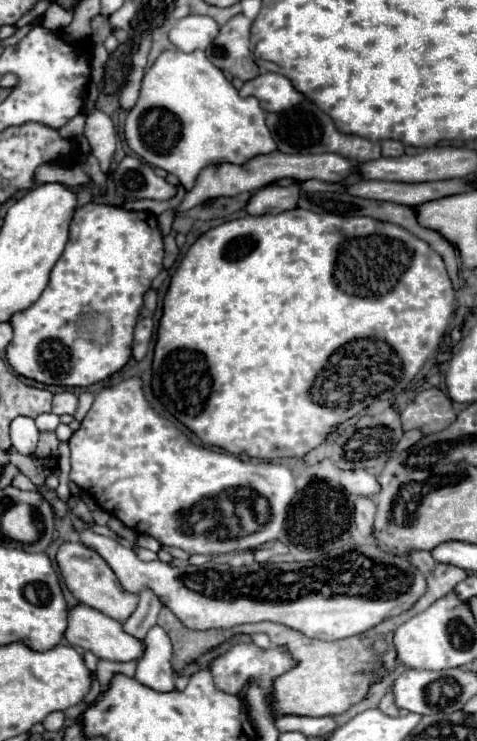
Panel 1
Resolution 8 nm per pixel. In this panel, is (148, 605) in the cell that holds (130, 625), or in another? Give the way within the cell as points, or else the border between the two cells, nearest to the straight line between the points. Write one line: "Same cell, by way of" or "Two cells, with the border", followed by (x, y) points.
Same cell, by way of (140, 615)

